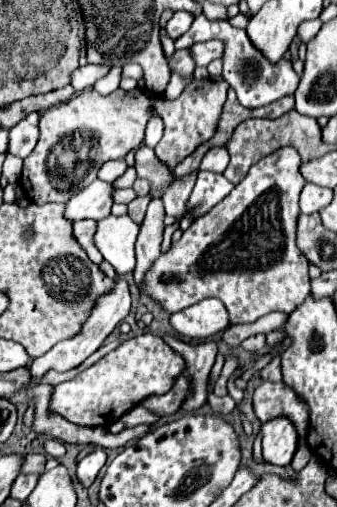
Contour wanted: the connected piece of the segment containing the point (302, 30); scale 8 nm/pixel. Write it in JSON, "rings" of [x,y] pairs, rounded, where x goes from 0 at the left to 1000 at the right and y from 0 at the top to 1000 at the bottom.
{"rings":[[[929,37],[929,41],[899,41],[893,49],[887,49],[887,61],[881,61],[881,69],[887,69],[887,77],[893,77],[893,85],[917,85],[935,69],[941,69],[941,61],[947,61],[947,53],[953,53],[953,37]]]}

